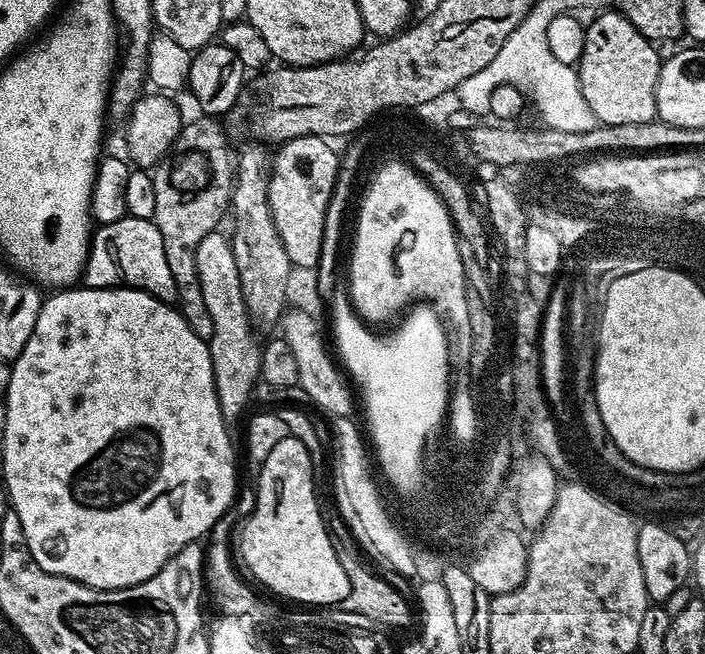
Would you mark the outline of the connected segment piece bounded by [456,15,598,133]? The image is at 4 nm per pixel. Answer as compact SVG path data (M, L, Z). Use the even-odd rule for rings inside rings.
M530 16L522 22L507 36L506 42L497 50L492 62L486 67L482 67L476 74L469 78L464 78L456 89L458 95L457 103L459 107L474 113L479 118L487 117L490 114L490 97L494 90L502 85L514 85L521 90L525 90L532 100L537 112L542 116L541 123L547 127L556 129L564 133L586 133L590 129L597 127L596 115L589 105L586 98L582 96L580 77L577 69L571 65L558 60L553 50L550 48L549 28L553 22L553 16Z

